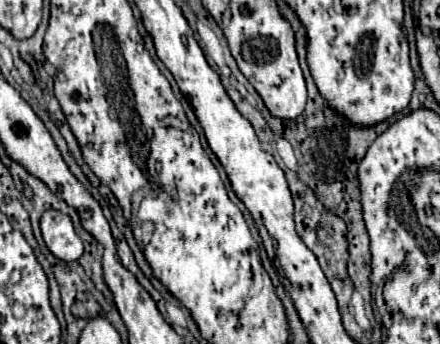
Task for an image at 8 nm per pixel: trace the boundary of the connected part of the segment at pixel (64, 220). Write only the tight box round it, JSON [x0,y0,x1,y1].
[41,210,83,262]

